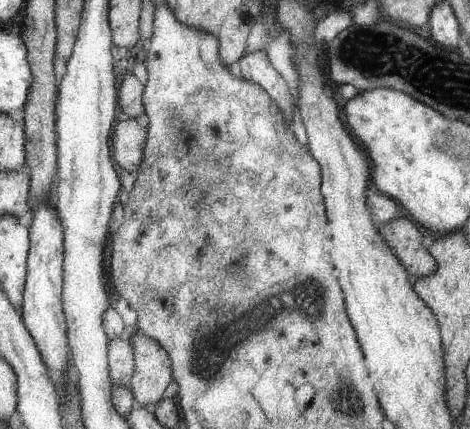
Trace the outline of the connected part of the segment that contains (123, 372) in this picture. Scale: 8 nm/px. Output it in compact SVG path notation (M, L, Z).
M110 338L109 348L111 382L128 388L132 376L135 375L135 354L132 354L132 346L126 340Z

